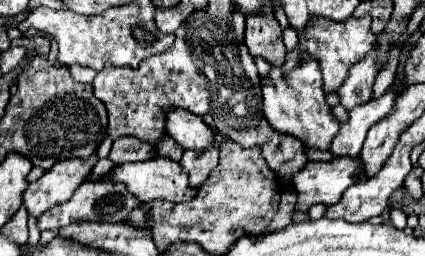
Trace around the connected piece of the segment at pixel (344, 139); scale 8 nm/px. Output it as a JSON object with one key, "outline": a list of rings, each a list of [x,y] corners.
{"outline":[[[387,90],[381,98],[349,110],[349,120],[341,124],[341,132],[335,136],[329,152],[335,156],[359,156],[367,130],[385,116],[393,114],[395,98],[397,92]]]}

